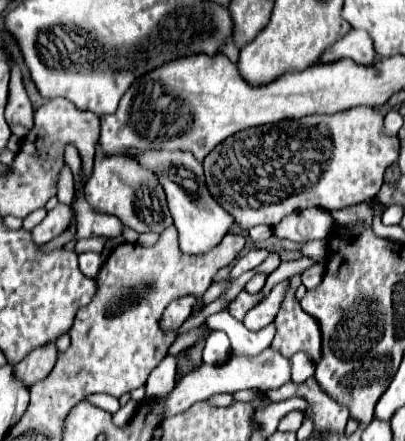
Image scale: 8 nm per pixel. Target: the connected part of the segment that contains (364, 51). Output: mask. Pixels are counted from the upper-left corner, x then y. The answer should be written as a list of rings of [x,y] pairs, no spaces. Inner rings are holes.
[[[352,29],[346,37],[342,37],[332,49],[328,49],[324,53],[324,57],[320,59],[322,63],[330,63],[336,59],[354,59],[360,65],[368,65],[374,63],[376,59],[376,49],[372,43],[372,37],[366,31],[360,29]]]

